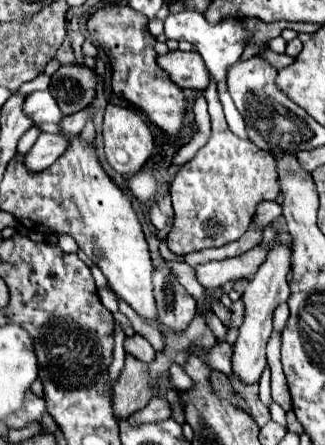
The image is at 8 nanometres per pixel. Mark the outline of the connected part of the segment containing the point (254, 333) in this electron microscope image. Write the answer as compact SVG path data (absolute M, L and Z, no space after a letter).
M276 241L272 249L268 251L266 261L258 267L256 275L250 279L242 301L246 305L246 317L240 325L240 335L234 343L234 359L232 359L232 371L238 375L244 383L256 383L266 367L266 341L272 333L272 313L280 303L286 303L290 297L290 287L286 281L286 275L292 267L292 247L288 243Z

